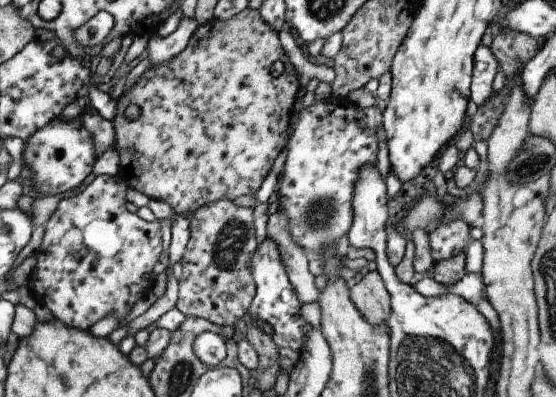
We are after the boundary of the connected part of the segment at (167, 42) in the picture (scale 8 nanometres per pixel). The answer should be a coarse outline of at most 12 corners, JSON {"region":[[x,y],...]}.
{"region":[[182,16],[166,37],[152,36],[147,44],[148,68],[176,57],[197,27]]}

